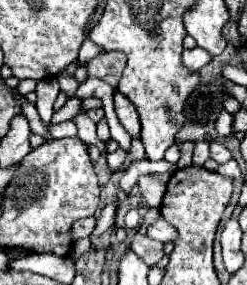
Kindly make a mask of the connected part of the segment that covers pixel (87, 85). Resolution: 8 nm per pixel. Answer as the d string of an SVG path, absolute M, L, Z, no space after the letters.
M86 78L76 90L76 96L82 100L84 98L100 98L104 104L104 112L114 110L112 108L112 94L114 94L114 88L110 88L106 82L102 82L98 78Z

